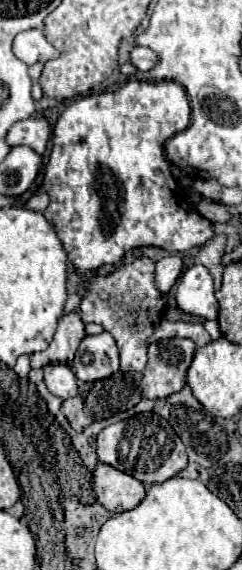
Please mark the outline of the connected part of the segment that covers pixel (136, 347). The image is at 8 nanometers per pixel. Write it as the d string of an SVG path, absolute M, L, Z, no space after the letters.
M139 256L129 264L117 266L111 274L91 274L85 282L85 296L79 304L81 320L101 324L117 342L121 372L141 372L147 364L147 340L161 324L167 294L155 286L155 260Z

